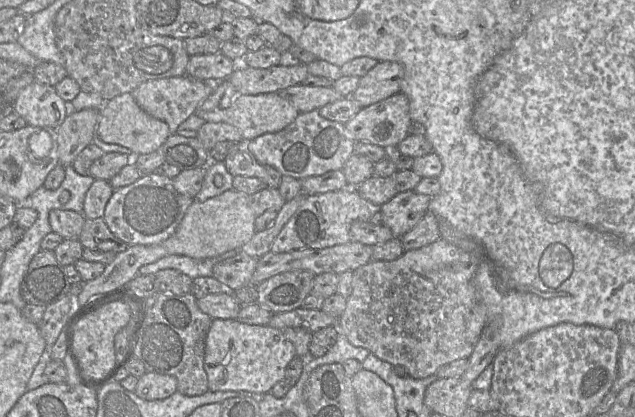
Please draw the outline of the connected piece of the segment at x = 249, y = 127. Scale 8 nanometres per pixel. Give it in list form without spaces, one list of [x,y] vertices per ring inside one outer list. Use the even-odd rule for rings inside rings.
[[[272,92],[257,95],[237,94],[230,107],[205,112],[203,113],[203,119],[205,122],[230,124],[241,132],[243,140],[251,141],[263,134],[283,130],[295,120],[298,114],[298,110],[279,92]]]

